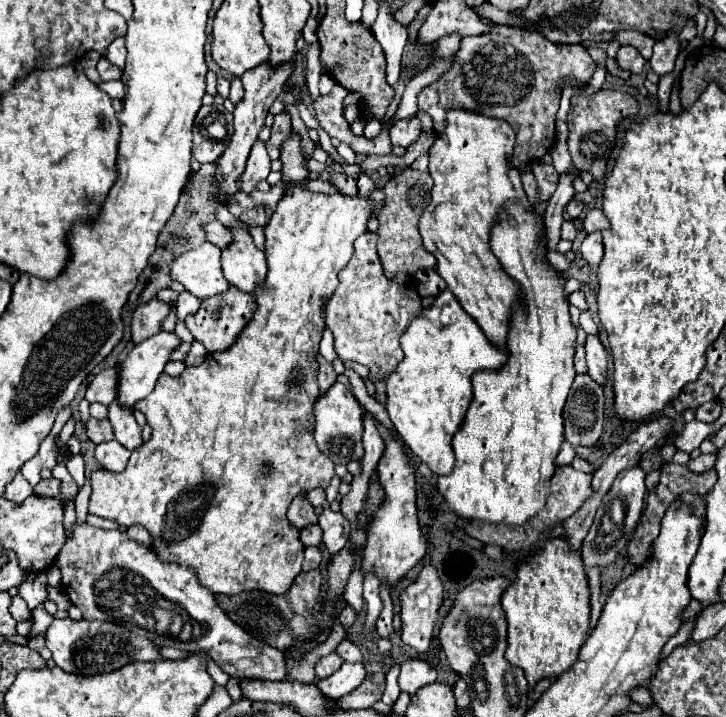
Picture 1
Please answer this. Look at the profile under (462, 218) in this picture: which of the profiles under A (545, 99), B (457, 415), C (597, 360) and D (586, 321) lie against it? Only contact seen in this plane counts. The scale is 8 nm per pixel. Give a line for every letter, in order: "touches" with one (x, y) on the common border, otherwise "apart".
A: touches (488, 116)
B: touches (475, 321)
C: apart
D: apart

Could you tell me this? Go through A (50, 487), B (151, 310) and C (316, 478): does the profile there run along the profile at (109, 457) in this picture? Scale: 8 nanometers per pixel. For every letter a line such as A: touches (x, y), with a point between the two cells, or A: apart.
A: apart
B: apart
C: touches (121, 470)

